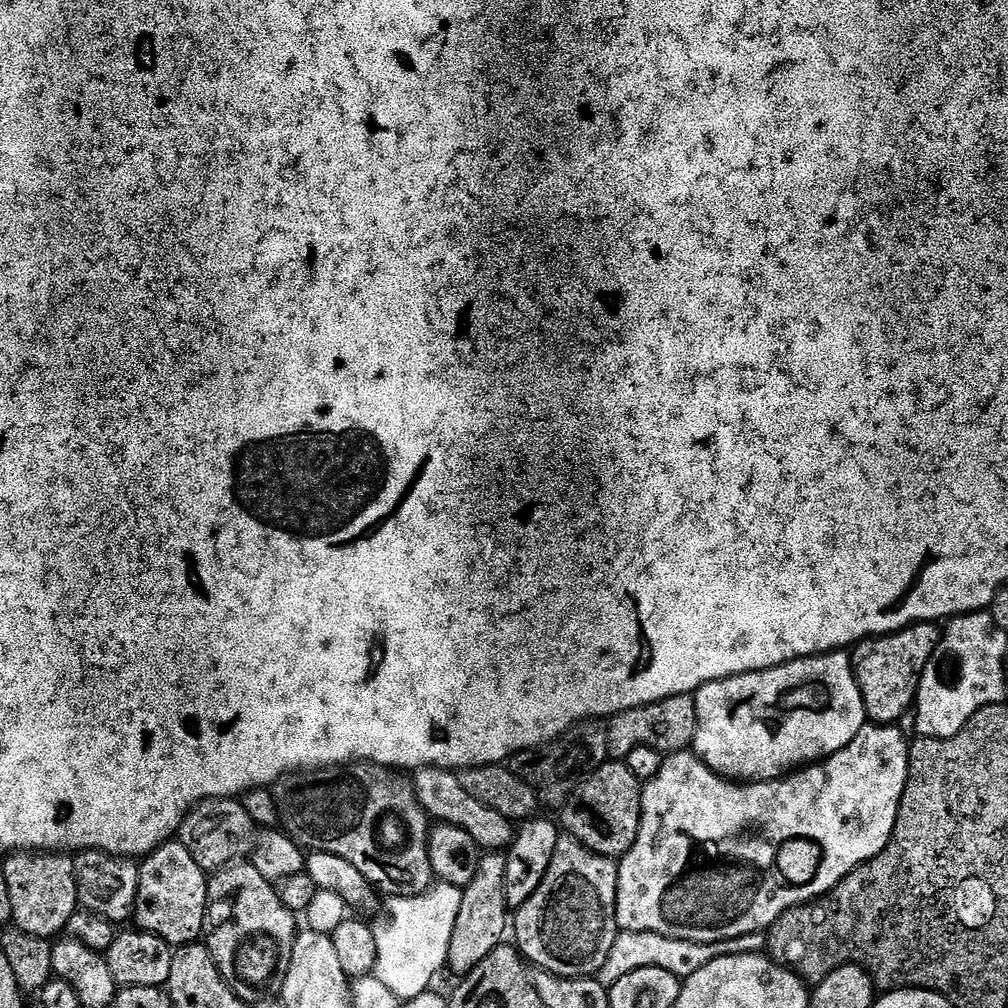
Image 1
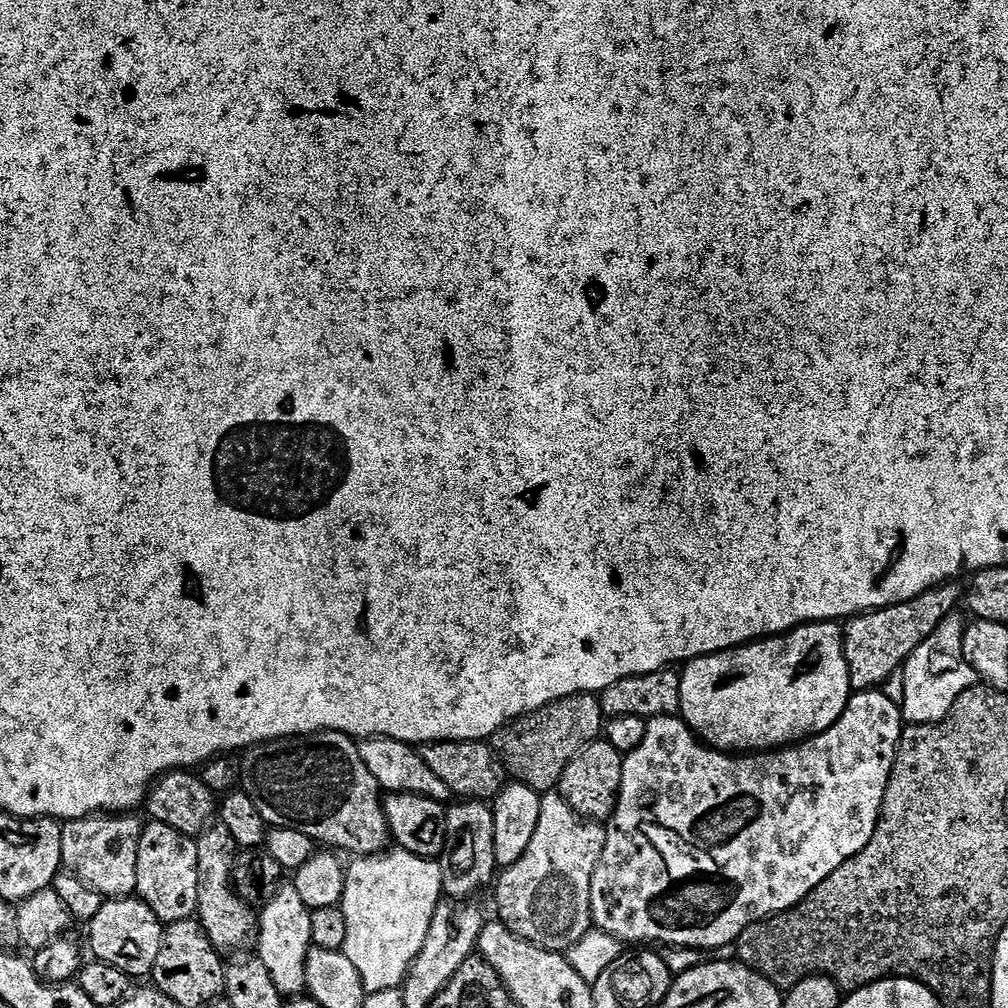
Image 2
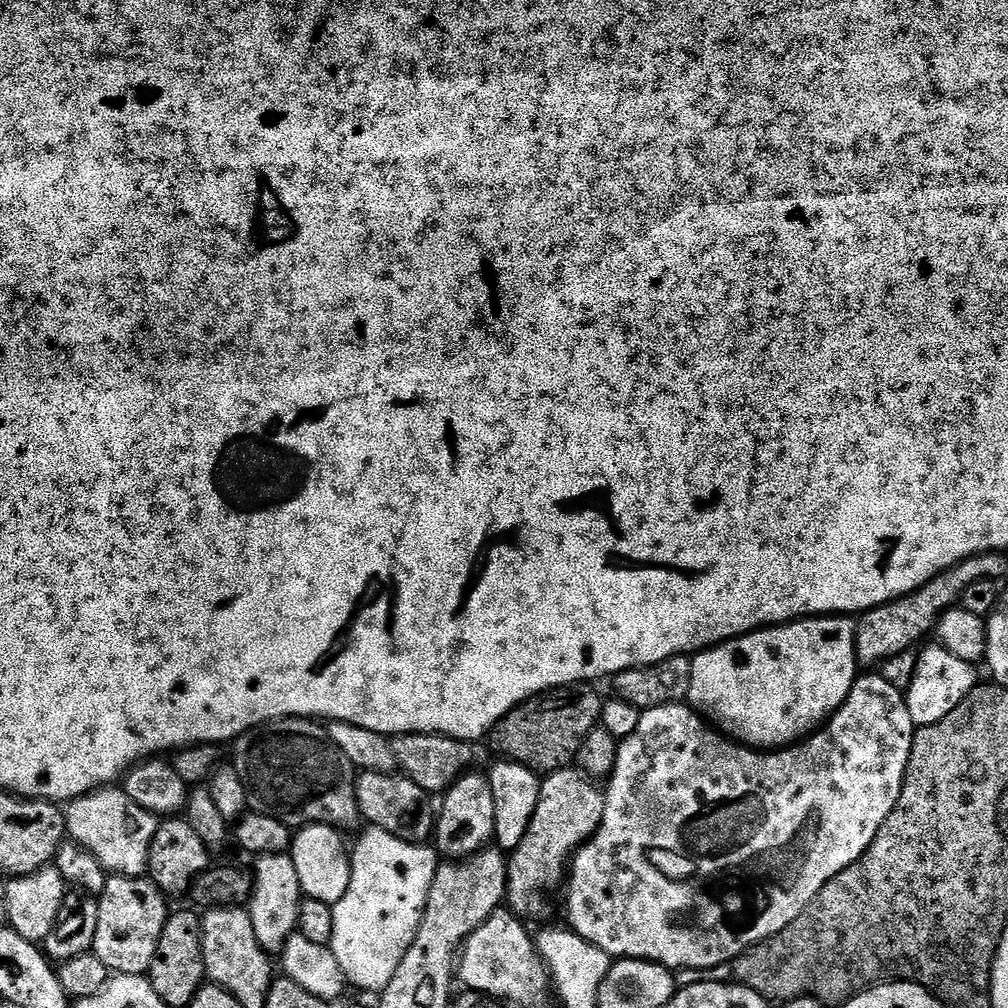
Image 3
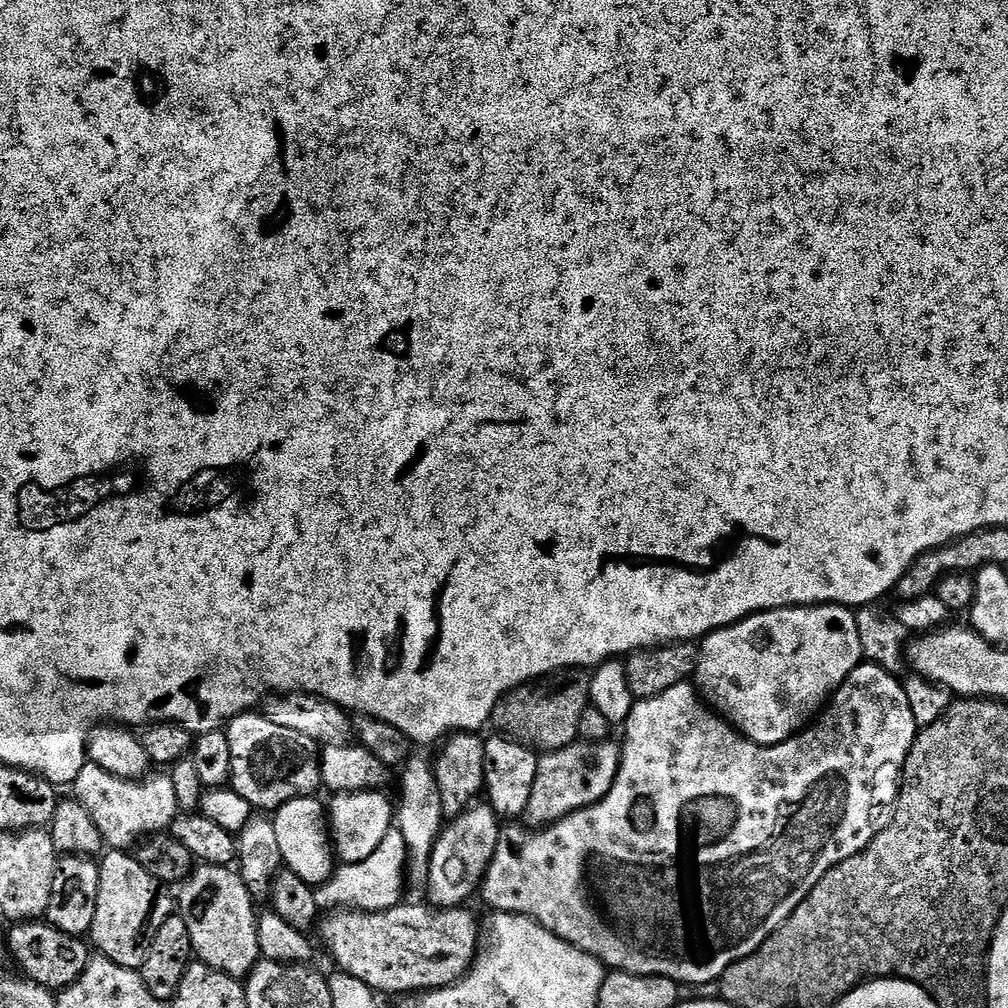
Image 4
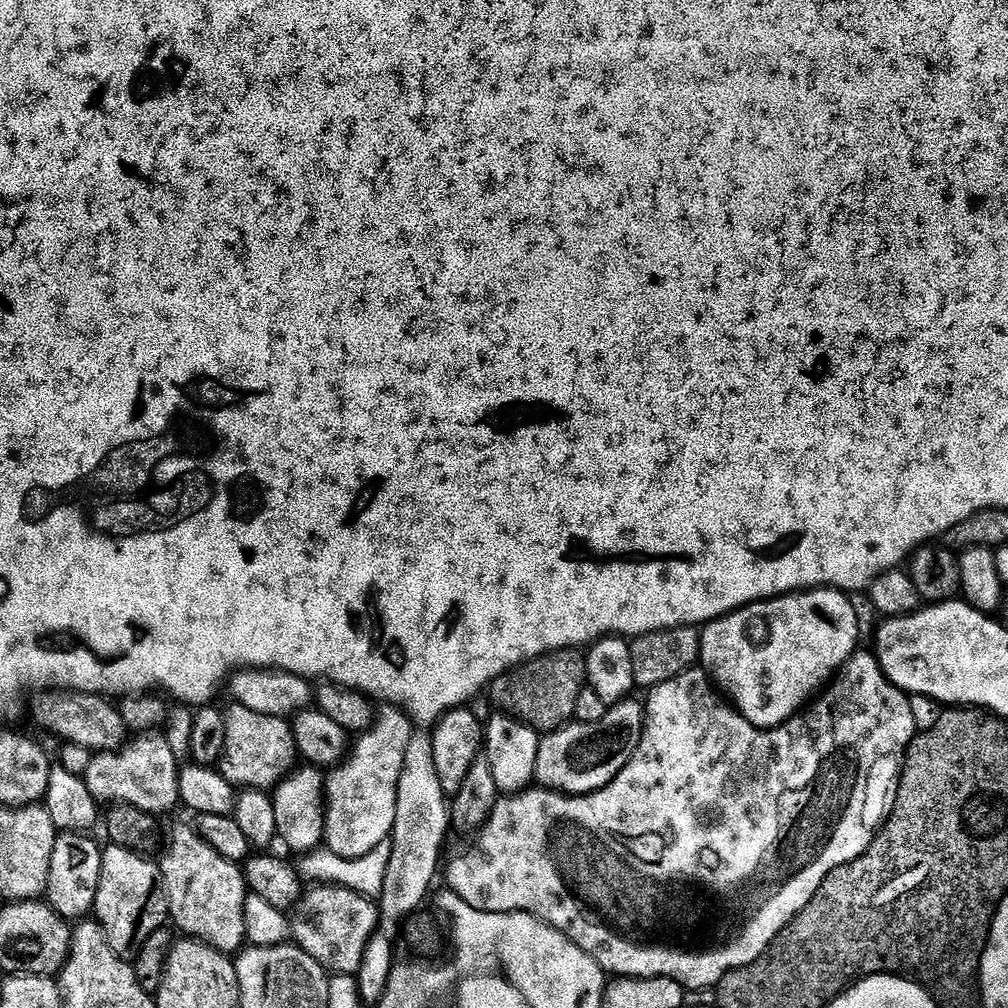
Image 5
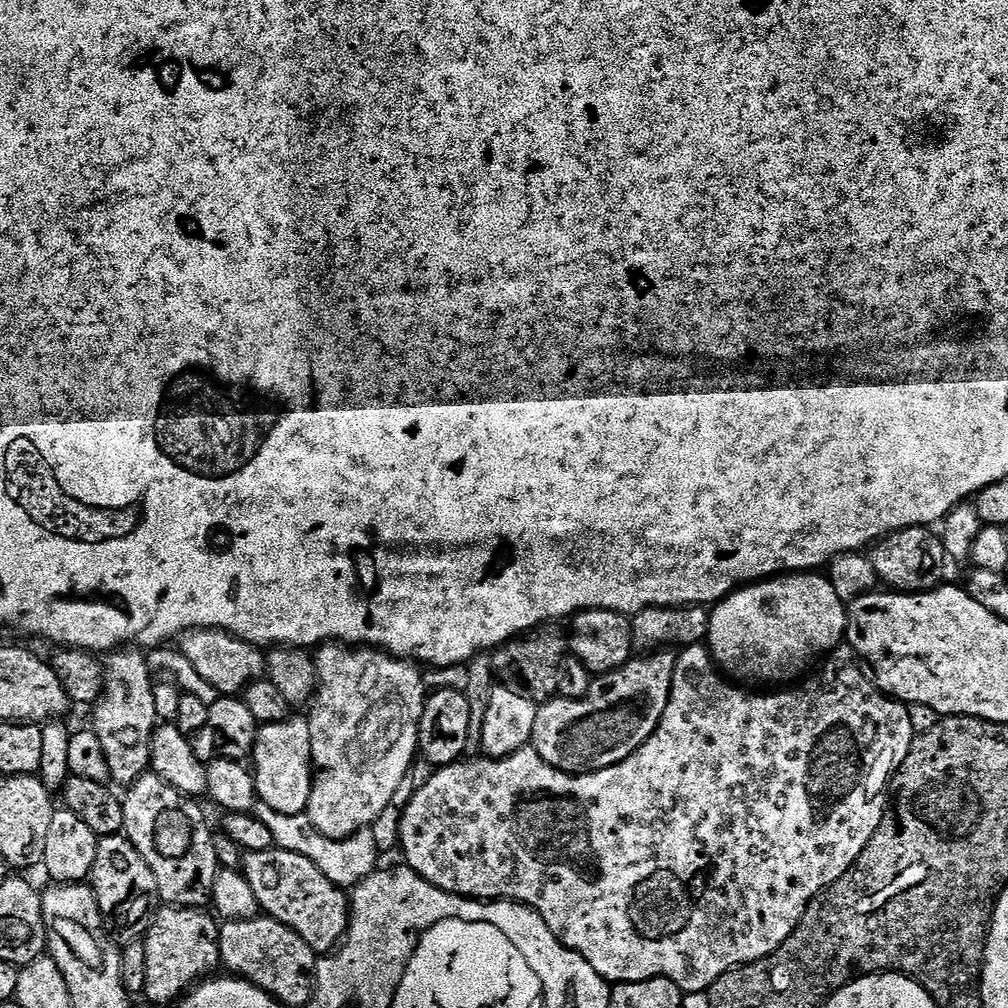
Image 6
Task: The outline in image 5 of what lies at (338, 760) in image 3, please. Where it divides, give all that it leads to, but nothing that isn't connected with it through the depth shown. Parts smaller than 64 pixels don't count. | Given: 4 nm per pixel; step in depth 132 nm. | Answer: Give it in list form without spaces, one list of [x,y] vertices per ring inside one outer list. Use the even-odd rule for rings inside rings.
[[[235,702],[229,705],[224,712],[226,744],[222,750],[218,770],[237,789],[275,789],[276,785],[293,769],[292,762],[298,758],[289,721],[283,716],[258,714],[254,710],[246,710],[246,706]]]

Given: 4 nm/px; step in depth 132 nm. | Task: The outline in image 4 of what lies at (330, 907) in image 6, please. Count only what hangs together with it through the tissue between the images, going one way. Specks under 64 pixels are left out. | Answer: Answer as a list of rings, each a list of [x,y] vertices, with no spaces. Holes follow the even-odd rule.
[[[401,902],[381,912],[358,912],[336,910],[319,921],[320,940],[326,951],[332,955],[335,967],[346,975],[353,975],[364,982],[376,994],[385,992],[396,996],[399,992],[423,993],[433,988],[450,988],[470,972],[476,962],[478,932],[476,920],[468,913],[467,907],[433,908],[427,903],[407,904]]]

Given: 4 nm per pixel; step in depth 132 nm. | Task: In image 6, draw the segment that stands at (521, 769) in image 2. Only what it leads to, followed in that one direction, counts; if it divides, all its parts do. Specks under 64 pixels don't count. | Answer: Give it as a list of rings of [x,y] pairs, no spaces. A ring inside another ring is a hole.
[[[541,626],[500,645],[491,653],[495,679],[503,687],[537,702],[551,700],[558,693],[562,662],[570,654],[570,640],[560,626]]]

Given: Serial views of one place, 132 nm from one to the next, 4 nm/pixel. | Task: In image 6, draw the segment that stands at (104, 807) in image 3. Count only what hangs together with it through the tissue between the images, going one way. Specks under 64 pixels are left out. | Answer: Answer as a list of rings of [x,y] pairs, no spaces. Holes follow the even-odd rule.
[[[116,650],[106,660],[106,683],[100,700],[91,709],[91,731],[106,750],[108,773],[113,781],[131,786],[149,771],[152,762],[152,736],[158,721],[154,710],[153,674],[140,650]]]

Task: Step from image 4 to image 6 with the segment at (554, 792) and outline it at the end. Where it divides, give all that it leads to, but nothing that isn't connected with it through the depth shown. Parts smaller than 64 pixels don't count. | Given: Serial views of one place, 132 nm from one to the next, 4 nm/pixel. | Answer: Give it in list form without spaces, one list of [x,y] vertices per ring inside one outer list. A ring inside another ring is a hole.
[[[661,650],[640,654],[613,672],[601,672],[590,690],[577,700],[553,698],[537,707],[531,747],[550,766],[572,776],[601,772],[637,752],[654,734],[674,682],[676,656]]]

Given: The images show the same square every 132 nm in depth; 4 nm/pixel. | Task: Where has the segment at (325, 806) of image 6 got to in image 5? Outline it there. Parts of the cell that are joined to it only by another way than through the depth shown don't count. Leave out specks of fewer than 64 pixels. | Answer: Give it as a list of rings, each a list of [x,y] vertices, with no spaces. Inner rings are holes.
[[[388,706],[384,713],[375,717],[367,730],[355,737],[356,745],[327,773],[324,786],[324,839],[327,851],[343,859],[360,859],[380,842],[389,839],[394,826],[394,806],[398,802],[398,778],[406,758],[406,746],[414,735],[414,725],[399,707]]]

